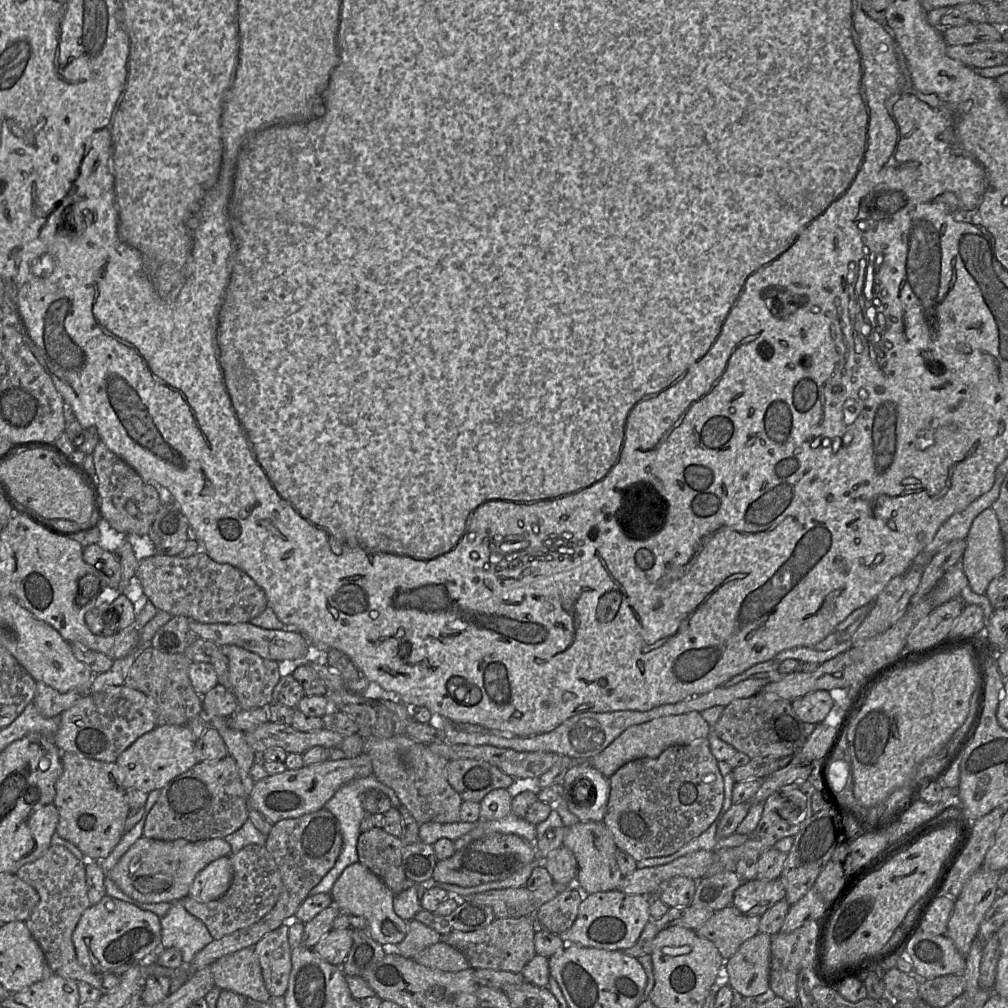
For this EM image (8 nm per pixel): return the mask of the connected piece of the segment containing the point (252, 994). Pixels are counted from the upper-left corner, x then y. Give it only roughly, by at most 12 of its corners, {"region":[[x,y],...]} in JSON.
{"region":[[253,947],[211,965],[215,985],[259,1002],[265,987]]}

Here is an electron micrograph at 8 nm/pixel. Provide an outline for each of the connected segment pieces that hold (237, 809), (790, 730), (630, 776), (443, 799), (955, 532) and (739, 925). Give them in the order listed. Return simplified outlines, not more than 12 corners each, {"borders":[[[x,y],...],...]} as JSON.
{"borders":[[[236,762],[167,783],[143,836],[225,838],[249,819]],[[757,693],[725,706],[711,733],[750,759],[799,750],[815,726]],[[708,738],[621,766],[604,824],[636,861],[717,819]],[[406,735],[363,738],[372,775],[419,824],[461,821],[449,761]],[[995,472],[991,489],[938,529],[923,551],[936,554],[953,540],[966,540],[973,520],[999,496],[1006,475]],[[729,905],[695,932],[724,960],[759,933],[761,916]]]}

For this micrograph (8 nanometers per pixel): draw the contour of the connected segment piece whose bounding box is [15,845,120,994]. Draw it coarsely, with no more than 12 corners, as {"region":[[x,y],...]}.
{"region":[[61,845],[15,873],[38,893],[25,921],[52,974],[106,994],[119,975],[78,960],[84,863]]}

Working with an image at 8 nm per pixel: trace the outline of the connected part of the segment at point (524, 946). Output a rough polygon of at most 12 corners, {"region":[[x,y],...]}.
{"region":[[534,916],[496,918],[441,941],[474,969],[521,972],[536,955]]}

